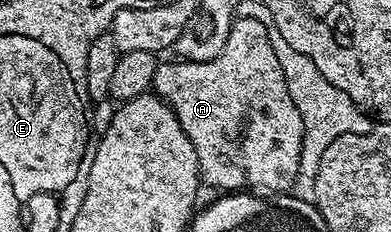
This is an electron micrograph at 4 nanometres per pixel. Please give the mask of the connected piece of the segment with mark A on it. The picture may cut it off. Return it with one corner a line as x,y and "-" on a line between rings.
237,17
232,23
230,39
226,39
226,47
222,47
222,55
218,59
209,61
185,61
183,59
161,60
154,71
154,83
152,89
156,96
161,97
174,111
178,123
182,123
182,131
194,143
194,151
198,155
198,167
200,179
205,186
213,185
216,191
255,191
260,195
268,193
280,193
284,195
288,189
300,177
300,160
302,159
302,139
304,128
302,127
302,115
298,115
298,107
294,107
294,99
290,99
290,91
286,87
286,75
282,75
282,63
278,63
278,55
272,46
272,33
269,26
258,23
258,19
249,17

